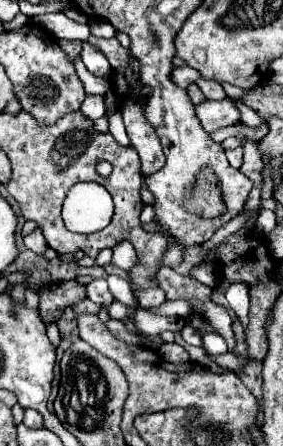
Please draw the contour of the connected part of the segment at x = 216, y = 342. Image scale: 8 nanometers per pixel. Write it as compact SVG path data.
M202 331L202 335L204 335L204 349L206 349L206 353L210 353L210 355L222 355L222 353L228 351L226 349L226 341L220 335L204 333L204 331Z

